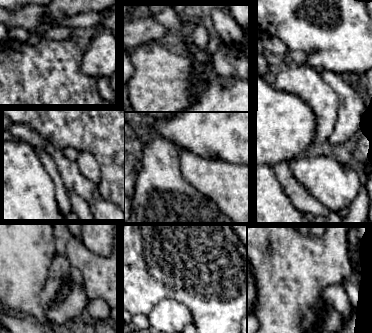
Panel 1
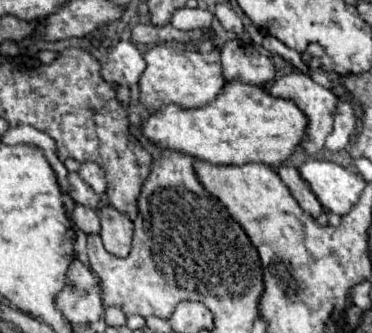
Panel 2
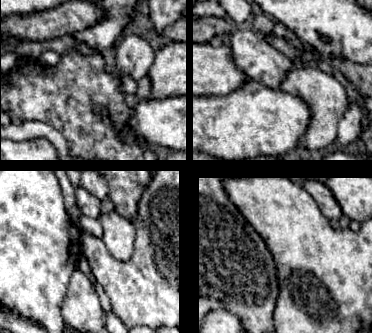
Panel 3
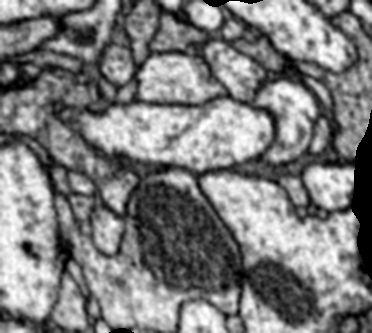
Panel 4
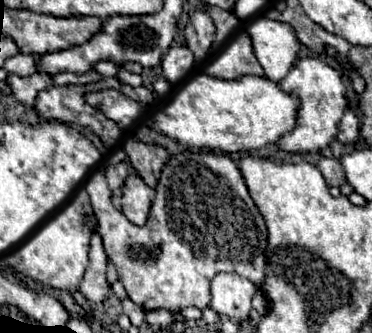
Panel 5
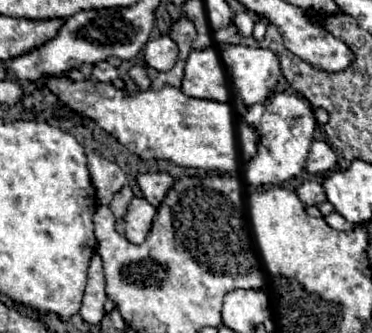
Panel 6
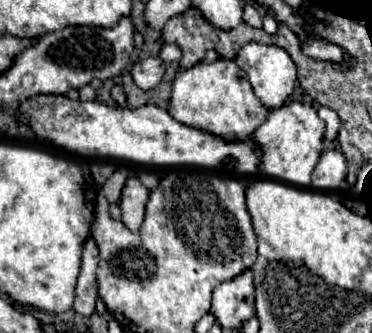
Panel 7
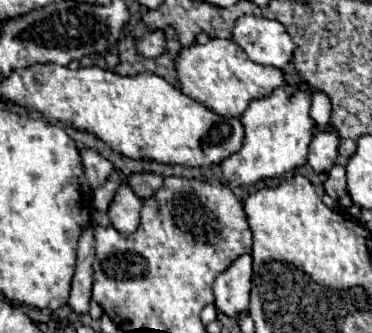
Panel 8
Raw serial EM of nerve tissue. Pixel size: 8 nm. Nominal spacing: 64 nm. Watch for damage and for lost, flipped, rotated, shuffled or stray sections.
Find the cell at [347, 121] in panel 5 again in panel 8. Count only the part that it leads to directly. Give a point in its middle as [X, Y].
[322, 153]

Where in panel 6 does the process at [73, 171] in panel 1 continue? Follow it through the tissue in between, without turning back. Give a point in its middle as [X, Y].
[121, 202]

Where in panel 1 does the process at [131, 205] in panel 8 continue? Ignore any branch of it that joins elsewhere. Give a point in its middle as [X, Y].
[98, 230]

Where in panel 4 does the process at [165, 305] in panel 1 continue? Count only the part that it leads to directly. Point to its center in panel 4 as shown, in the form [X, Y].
[200, 320]

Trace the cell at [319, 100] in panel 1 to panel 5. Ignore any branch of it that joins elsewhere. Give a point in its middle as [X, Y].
[321, 90]

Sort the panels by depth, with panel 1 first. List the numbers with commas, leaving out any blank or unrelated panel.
1, 2, 3, 4, 5, 6, 7, 8

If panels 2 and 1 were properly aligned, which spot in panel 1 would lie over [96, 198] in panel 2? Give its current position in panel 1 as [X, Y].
[91, 190]

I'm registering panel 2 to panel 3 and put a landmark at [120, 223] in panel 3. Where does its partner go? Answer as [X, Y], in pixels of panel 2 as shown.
[119, 217]

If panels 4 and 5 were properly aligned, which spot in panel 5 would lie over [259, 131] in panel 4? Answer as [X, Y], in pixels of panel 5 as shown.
[291, 108]

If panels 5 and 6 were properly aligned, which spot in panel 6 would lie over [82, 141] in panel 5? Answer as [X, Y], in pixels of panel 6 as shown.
[65, 141]

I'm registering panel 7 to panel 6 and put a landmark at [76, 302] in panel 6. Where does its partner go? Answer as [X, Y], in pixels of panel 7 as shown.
[70, 295]

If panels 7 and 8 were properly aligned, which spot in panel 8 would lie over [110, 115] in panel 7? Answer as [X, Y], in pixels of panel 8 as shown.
[108, 84]

